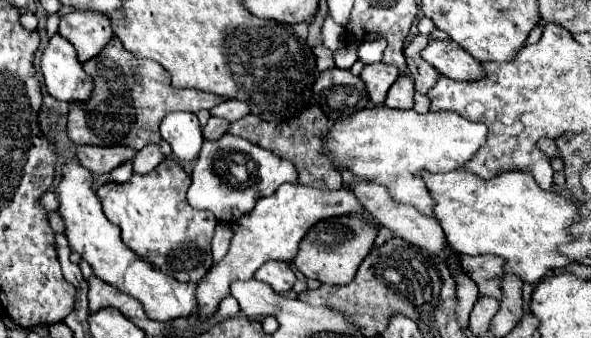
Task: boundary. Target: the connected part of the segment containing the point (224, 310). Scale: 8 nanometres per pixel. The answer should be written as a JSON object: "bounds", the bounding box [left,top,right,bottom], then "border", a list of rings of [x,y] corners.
{"bounds":[217,296,240,318],"border":[[[233,296],[225,297],[217,311],[217,315],[221,318],[229,318],[238,315],[240,312],[240,306]]]}

